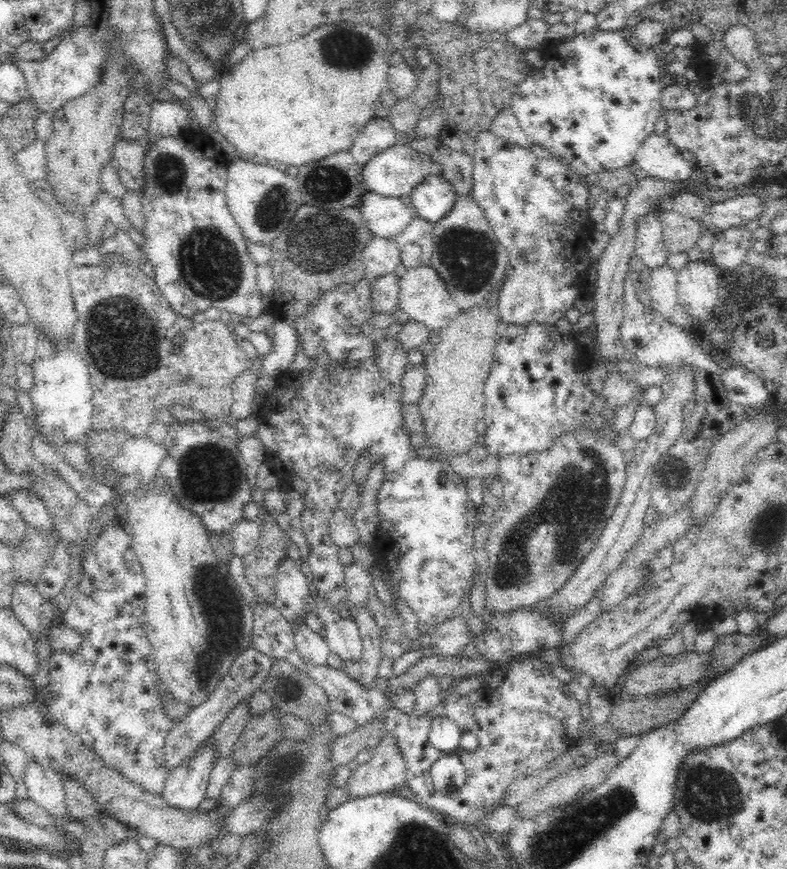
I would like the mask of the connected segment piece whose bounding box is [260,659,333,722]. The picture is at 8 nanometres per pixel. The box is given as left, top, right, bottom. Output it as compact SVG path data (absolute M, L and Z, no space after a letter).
M287 659L273 660L270 672L268 672L268 676L266 676L260 689L272 698L272 702L278 707L278 711L285 714L291 713L300 719L318 722L319 719L326 717L327 713L333 711L324 689L314 683L314 680L308 674L298 669Z

